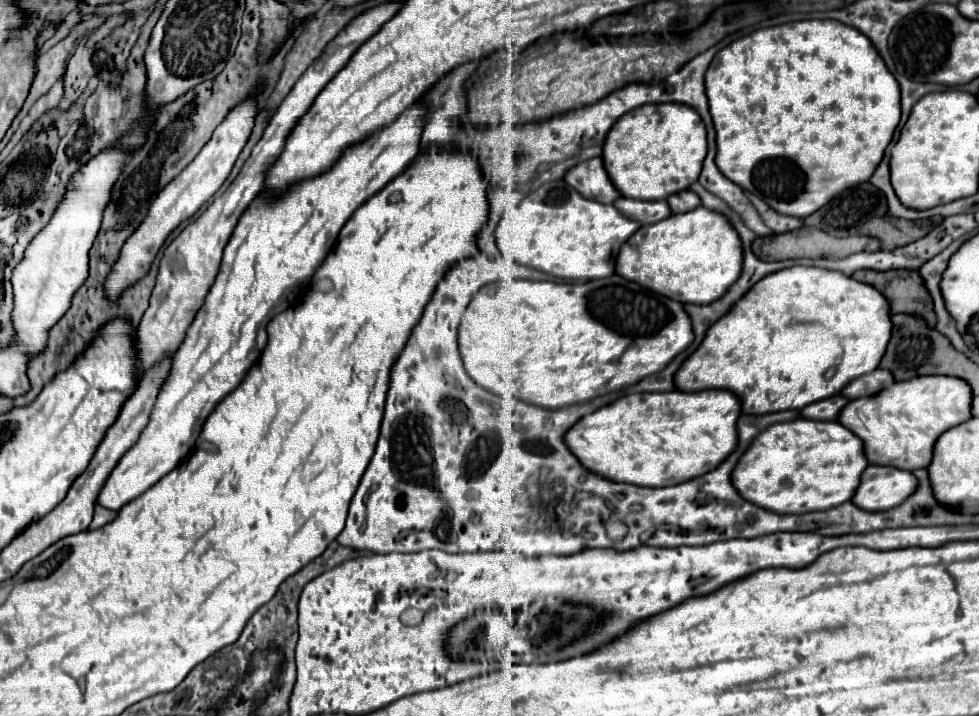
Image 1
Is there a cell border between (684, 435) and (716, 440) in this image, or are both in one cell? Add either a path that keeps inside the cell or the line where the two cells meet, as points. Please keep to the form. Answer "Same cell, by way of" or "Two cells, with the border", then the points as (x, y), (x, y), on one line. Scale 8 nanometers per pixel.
Same cell, by way of (711, 419), (724, 426)

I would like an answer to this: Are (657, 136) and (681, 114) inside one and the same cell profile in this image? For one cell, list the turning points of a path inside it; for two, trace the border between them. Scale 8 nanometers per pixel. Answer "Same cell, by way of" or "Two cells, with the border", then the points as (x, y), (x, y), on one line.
Same cell, by way of (669, 124)

